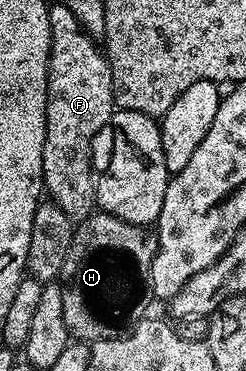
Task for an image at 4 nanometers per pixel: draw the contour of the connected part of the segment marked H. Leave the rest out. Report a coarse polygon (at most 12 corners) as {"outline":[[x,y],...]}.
{"outline":[[94,211],[59,278],[81,343],[144,320],[152,228]]}

